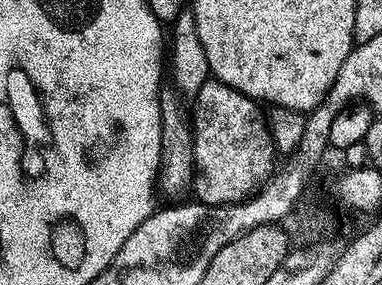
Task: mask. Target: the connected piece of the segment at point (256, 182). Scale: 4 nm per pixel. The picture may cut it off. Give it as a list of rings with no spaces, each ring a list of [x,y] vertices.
[[[213,78],[200,86],[196,100],[198,105],[194,108],[194,114],[192,110],[195,146],[193,195],[203,204],[227,205],[249,200],[276,171],[274,136],[270,133],[267,113],[258,109],[261,108],[259,101]]]

